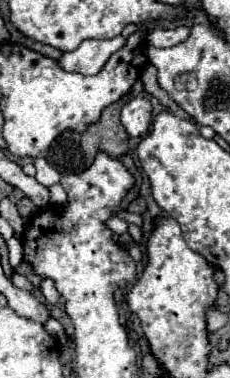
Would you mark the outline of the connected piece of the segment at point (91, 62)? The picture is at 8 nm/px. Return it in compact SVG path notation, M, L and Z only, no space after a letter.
M121 35L113 37L113 39L105 39L105 41L87 39L75 51L63 53L59 63L61 63L61 67L65 71L95 75L95 73L99 73L103 69L107 59L113 53L117 53L123 45L125 45L125 37L121 37Z

